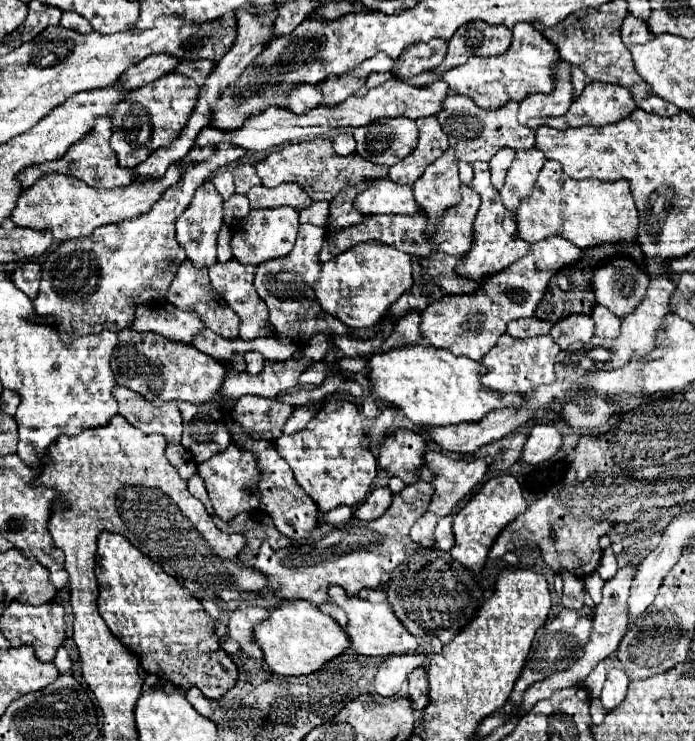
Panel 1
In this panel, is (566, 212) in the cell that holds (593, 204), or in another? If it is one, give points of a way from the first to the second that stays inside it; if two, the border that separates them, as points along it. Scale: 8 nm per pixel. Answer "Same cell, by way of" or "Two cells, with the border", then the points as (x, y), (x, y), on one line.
Same cell, by way of (580, 209)

